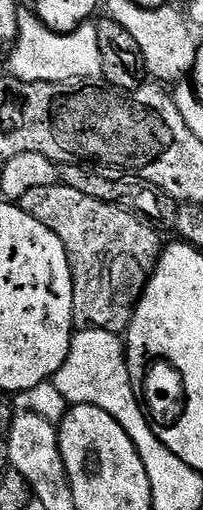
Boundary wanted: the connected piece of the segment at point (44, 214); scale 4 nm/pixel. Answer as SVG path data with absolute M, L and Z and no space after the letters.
M61 181L44 189L28 189L20 206L24 213L48 225L48 229L52 229L52 233L56 233L56 237L64 241L68 265L72 269L75 328L99 327L102 331L125 332L130 326L134 310L138 308L138 303L146 292L146 283L154 274L158 260L162 258L164 242L157 235L159 232L135 212L125 211L114 203L96 201L96 197L87 197L85 193L80 193L80 189L67 187Z

